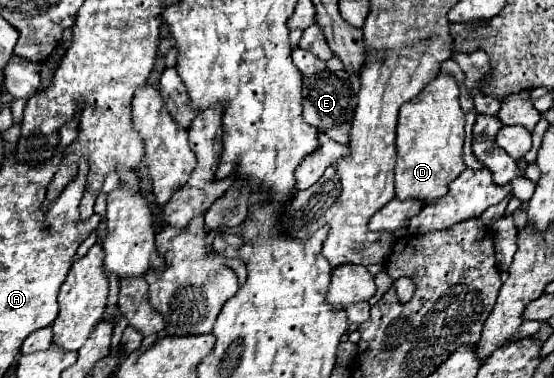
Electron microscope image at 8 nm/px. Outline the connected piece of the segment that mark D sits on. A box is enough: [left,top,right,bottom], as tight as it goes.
[396,75,466,205]

